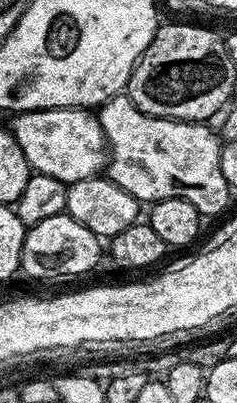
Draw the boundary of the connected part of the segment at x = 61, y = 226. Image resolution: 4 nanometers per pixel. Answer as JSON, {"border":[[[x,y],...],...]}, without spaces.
{"border":[[[65,213],[48,217],[27,230],[22,250],[21,274],[30,279],[62,279],[65,275],[86,275],[104,255],[99,236]]]}

